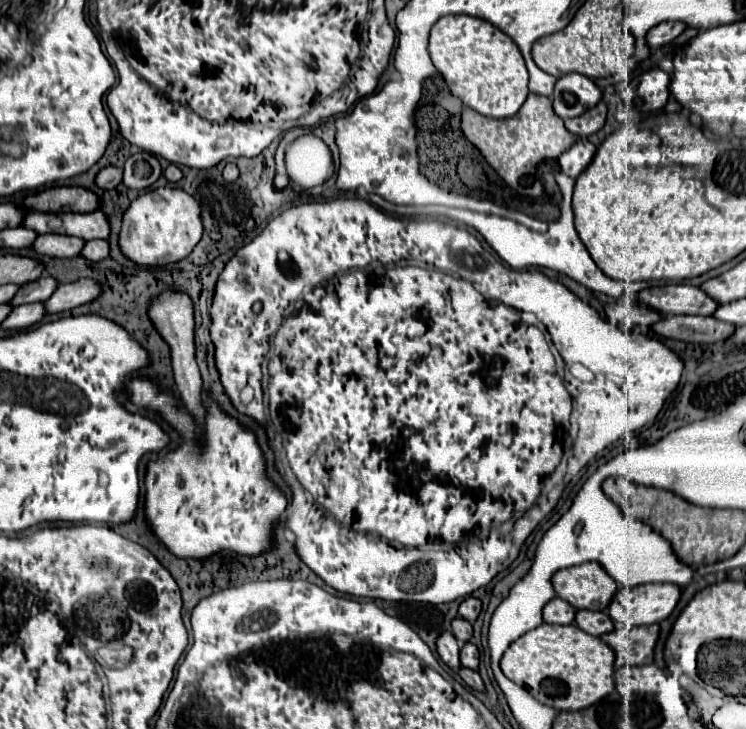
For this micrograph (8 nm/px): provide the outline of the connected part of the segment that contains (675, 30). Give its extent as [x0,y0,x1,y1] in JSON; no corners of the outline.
[647,22,687,50]

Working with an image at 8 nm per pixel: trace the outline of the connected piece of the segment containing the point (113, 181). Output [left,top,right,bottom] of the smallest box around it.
[95,166,121,190]

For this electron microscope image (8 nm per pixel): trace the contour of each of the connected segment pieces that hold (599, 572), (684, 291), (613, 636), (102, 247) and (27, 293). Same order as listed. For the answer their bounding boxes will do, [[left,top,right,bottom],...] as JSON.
[[551,562,619,610],[639,284,717,316],[601,626,659,666],[81,240,109,262],[9,276,57,308]]

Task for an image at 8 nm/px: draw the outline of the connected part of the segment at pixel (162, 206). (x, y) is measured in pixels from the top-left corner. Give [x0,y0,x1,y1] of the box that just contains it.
[119,186,203,266]

